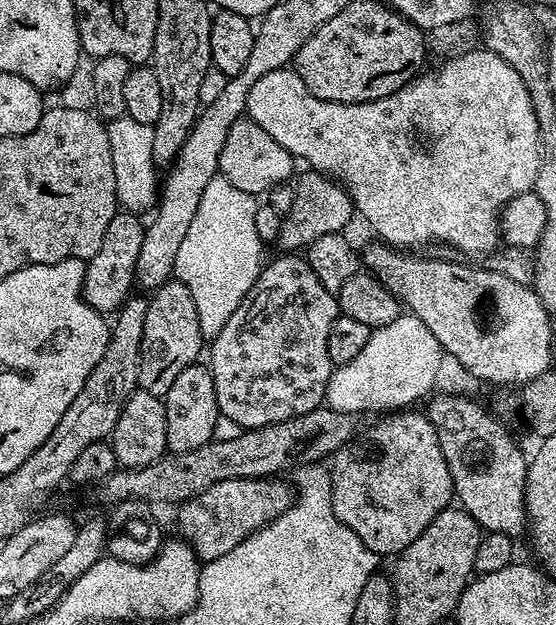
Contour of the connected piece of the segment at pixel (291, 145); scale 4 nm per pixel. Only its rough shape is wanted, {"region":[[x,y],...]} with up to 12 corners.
{"region":[[487,49],[335,103],[292,69],[246,115],[397,249],[483,256],[535,188]]}

